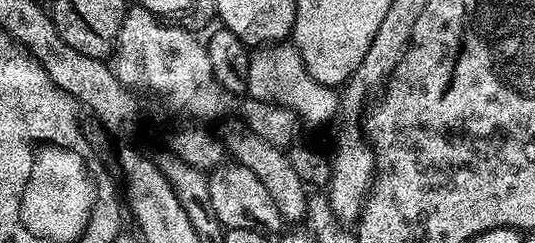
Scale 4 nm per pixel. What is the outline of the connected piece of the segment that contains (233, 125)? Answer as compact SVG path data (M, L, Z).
M239 117L225 118L220 125L218 135L227 154L240 166L250 169L250 173L254 173L254 177L258 177L258 181L262 181L262 185L266 185L266 190L270 192L270 198L274 200L274 205L278 205L278 213L284 219L285 224L299 224L296 222L299 219L303 220L308 214L310 195L306 190L305 183L299 179L297 173L294 173L294 168L288 160L287 150L270 145L270 141L258 137L258 133L249 129L248 124Z

